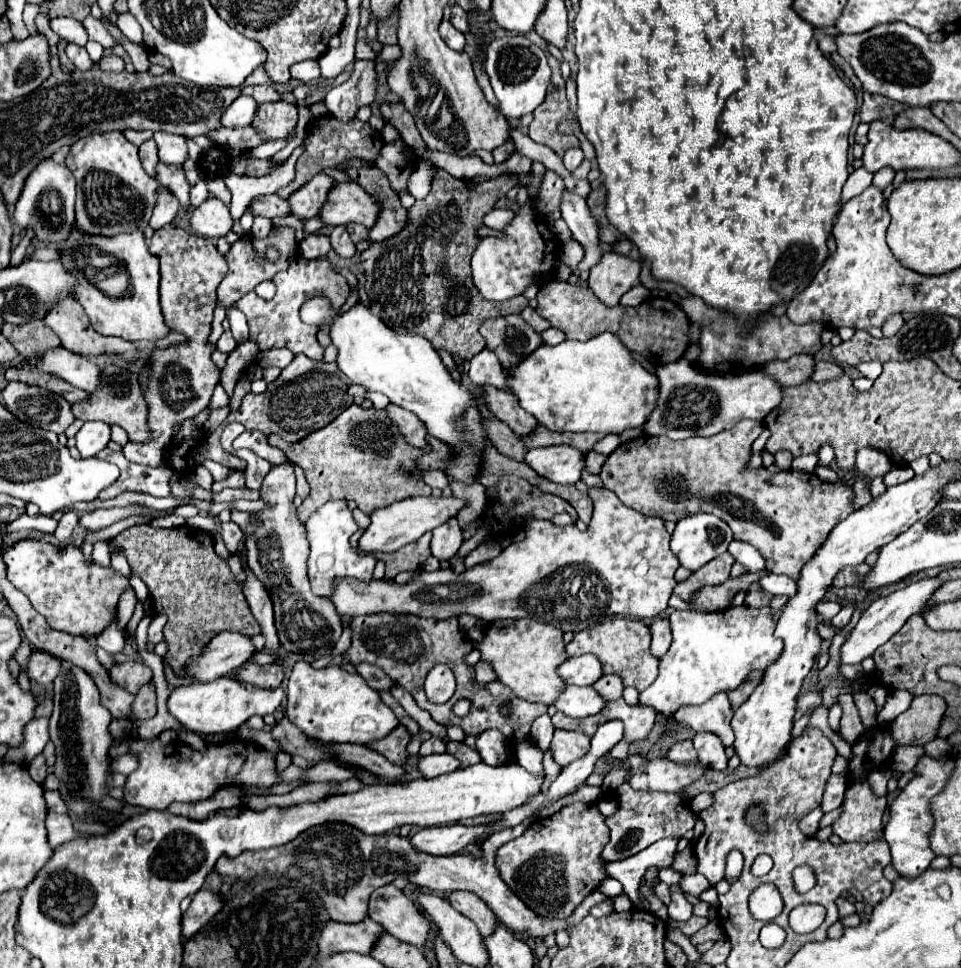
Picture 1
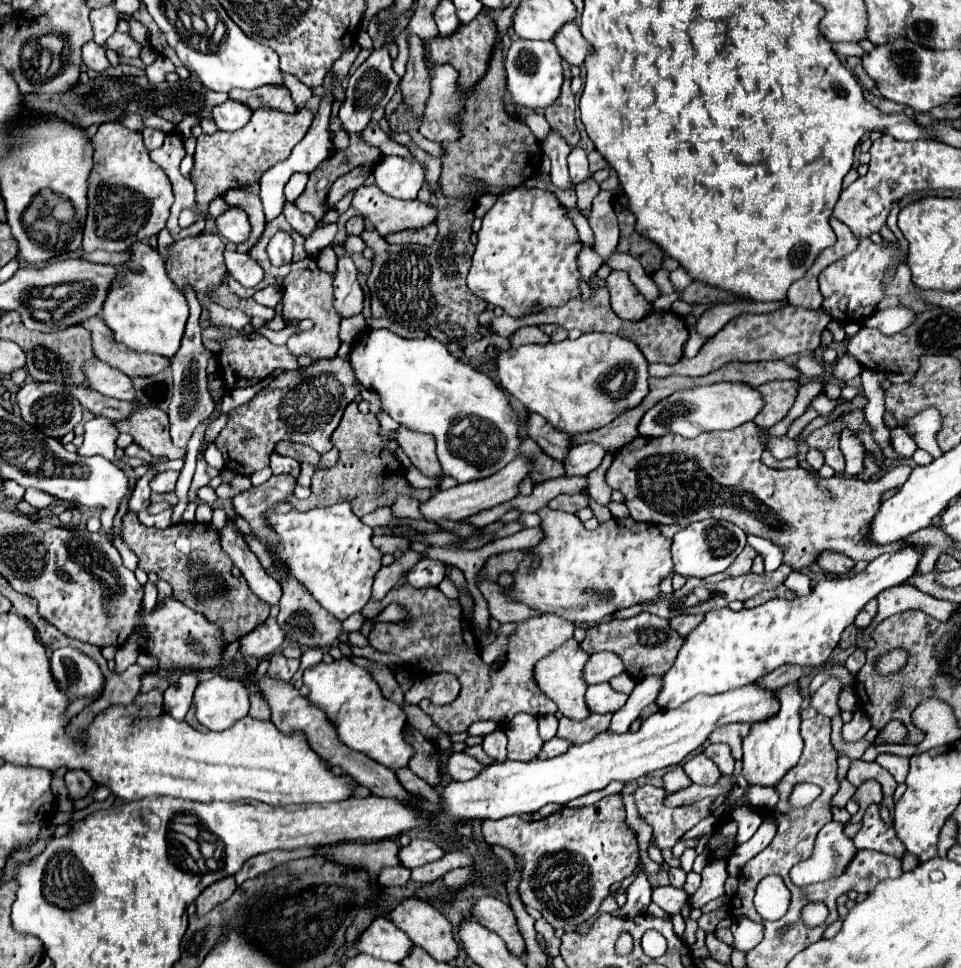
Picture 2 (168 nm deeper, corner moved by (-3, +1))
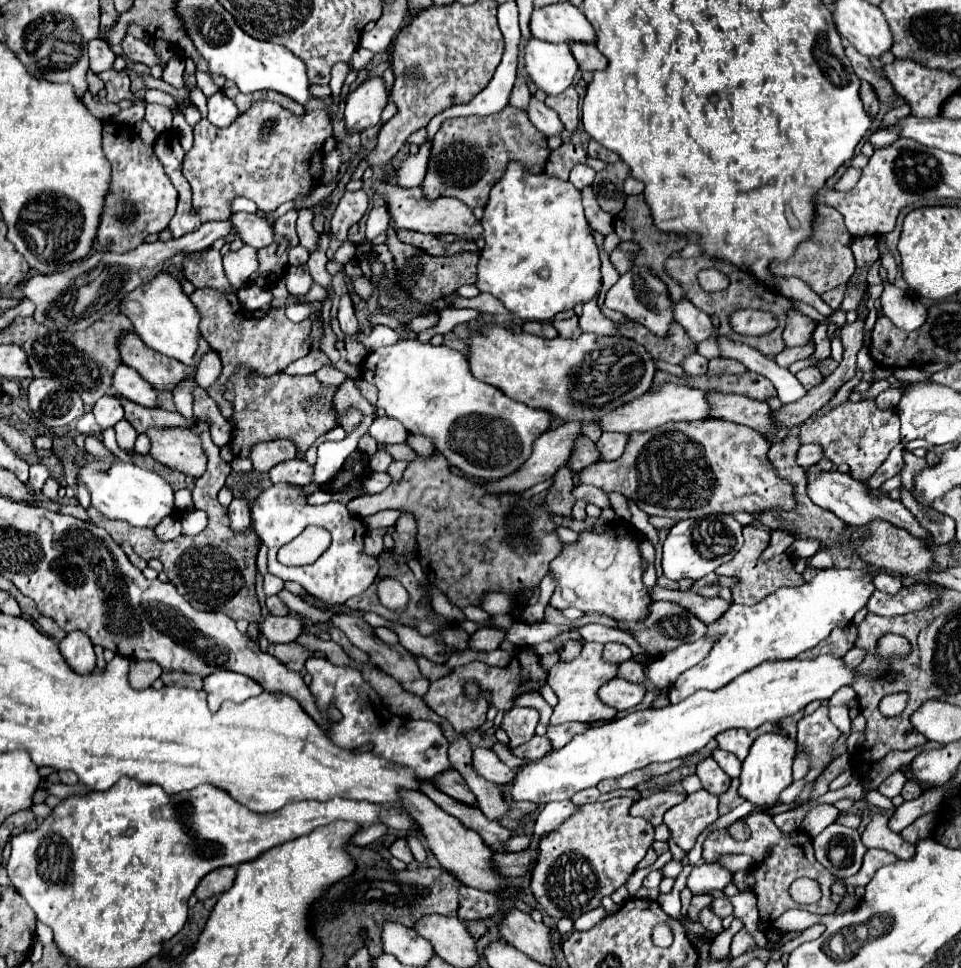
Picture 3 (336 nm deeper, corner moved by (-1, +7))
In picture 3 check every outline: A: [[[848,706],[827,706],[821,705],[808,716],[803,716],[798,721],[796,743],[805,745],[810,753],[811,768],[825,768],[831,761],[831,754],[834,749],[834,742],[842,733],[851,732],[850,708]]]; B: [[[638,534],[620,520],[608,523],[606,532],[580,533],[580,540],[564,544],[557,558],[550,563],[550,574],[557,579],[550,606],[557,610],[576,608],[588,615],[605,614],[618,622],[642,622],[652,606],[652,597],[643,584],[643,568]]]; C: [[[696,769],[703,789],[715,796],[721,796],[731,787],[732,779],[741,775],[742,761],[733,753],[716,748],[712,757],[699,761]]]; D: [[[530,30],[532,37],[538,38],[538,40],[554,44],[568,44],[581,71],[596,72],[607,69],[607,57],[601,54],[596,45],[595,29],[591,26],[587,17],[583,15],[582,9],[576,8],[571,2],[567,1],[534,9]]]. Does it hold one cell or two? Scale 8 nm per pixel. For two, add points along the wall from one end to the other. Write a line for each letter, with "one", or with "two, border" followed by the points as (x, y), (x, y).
A: two, border (828, 706), (828, 718), (842, 732)
B: one
C: two, border (712, 756), (714, 761), (731, 779)
D: two, border (568, 44), (573, 41), (595, 44)

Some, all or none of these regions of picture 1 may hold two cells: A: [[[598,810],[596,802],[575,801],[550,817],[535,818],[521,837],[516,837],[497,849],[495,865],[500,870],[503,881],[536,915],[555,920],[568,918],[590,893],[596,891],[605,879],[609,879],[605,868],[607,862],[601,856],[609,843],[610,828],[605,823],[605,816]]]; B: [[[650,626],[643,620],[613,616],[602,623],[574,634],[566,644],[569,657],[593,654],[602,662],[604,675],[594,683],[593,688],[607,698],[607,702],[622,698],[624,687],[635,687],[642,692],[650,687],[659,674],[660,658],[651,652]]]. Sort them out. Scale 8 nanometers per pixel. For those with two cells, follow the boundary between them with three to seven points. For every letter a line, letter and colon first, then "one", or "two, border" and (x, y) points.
A: one
B: two, border (604, 674), (616, 674), (624, 686)

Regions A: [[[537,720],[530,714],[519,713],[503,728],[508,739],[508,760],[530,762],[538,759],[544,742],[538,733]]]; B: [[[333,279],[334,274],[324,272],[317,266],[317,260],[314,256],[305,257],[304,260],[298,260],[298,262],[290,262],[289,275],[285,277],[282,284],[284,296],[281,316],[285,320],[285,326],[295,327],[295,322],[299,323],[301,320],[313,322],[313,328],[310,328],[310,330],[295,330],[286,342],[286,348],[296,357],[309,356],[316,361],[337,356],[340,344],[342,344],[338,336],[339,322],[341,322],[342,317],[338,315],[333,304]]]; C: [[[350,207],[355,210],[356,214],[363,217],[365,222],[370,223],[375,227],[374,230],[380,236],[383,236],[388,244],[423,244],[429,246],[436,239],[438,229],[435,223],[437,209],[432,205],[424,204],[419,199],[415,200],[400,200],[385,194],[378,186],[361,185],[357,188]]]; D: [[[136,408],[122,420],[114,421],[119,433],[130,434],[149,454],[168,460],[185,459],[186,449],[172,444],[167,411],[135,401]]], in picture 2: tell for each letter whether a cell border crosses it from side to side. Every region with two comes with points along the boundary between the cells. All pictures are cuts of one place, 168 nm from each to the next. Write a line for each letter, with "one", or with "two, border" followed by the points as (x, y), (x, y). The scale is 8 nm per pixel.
A: one
B: one
C: two, border (433, 223), (422, 227), (395, 231), (383, 236)
D: one

